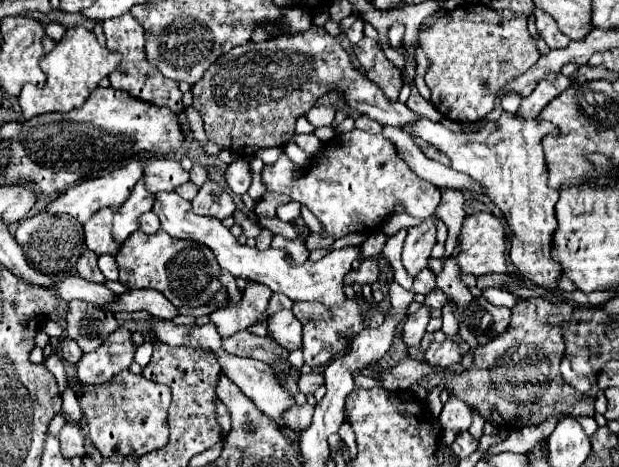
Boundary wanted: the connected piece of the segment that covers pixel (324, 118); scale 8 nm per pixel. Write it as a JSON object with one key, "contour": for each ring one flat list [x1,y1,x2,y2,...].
{"contour":[[314,105,308,113,306,119,314,125,314,127,324,127,330,125,334,121,334,107,332,105]]}

